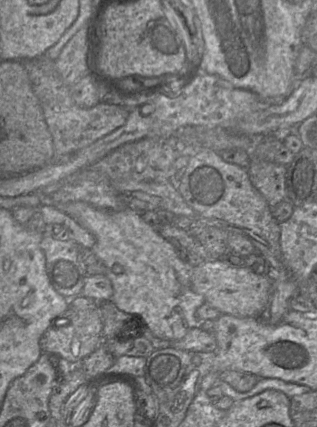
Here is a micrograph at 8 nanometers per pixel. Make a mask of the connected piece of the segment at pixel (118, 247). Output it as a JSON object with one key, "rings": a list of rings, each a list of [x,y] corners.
{"rings":[[[83,201],[68,202],[56,207],[95,236],[96,242],[91,250],[106,267],[106,276],[113,287],[110,300],[123,312],[141,317],[147,325],[148,334],[155,341],[171,343],[180,340],[191,328],[199,324],[195,312],[205,299],[192,289],[192,268],[180,258],[177,249],[161,236],[158,229],[143,220],[140,212],[129,207],[106,210]]]}

